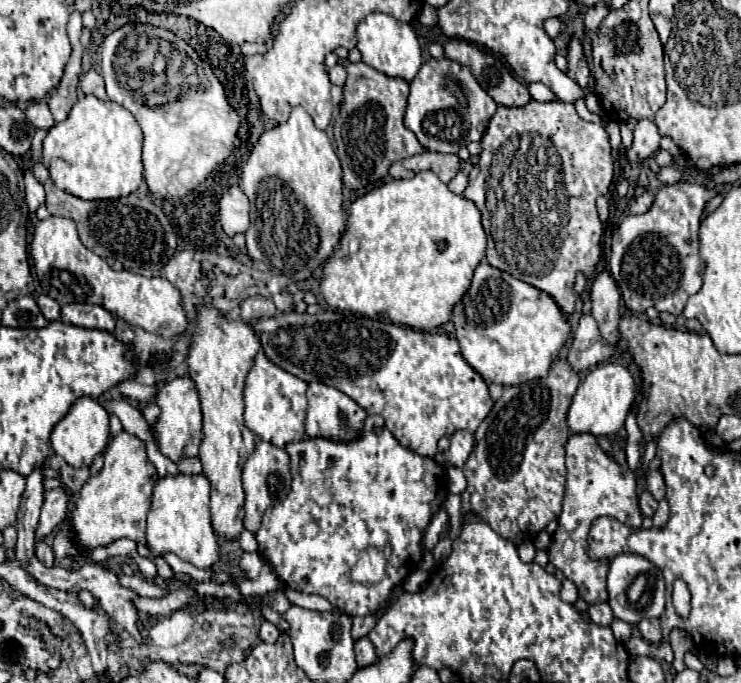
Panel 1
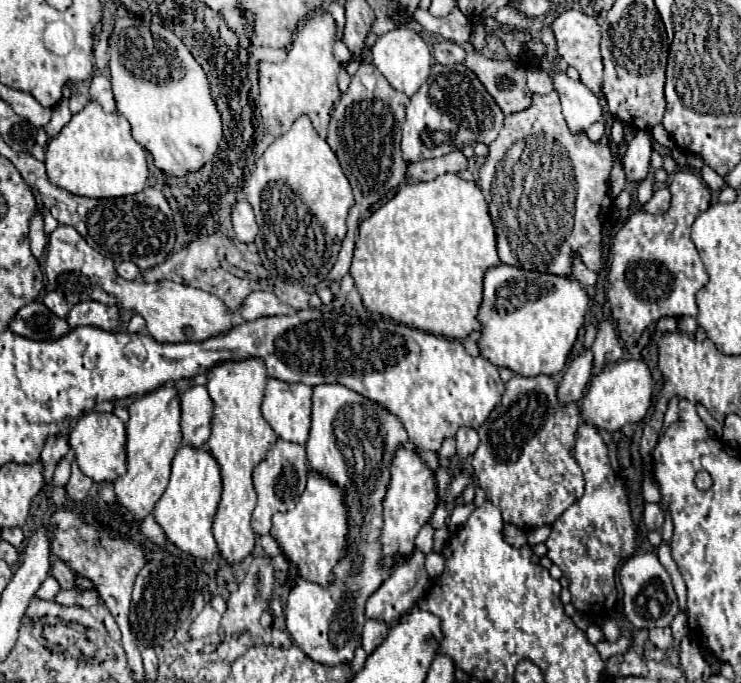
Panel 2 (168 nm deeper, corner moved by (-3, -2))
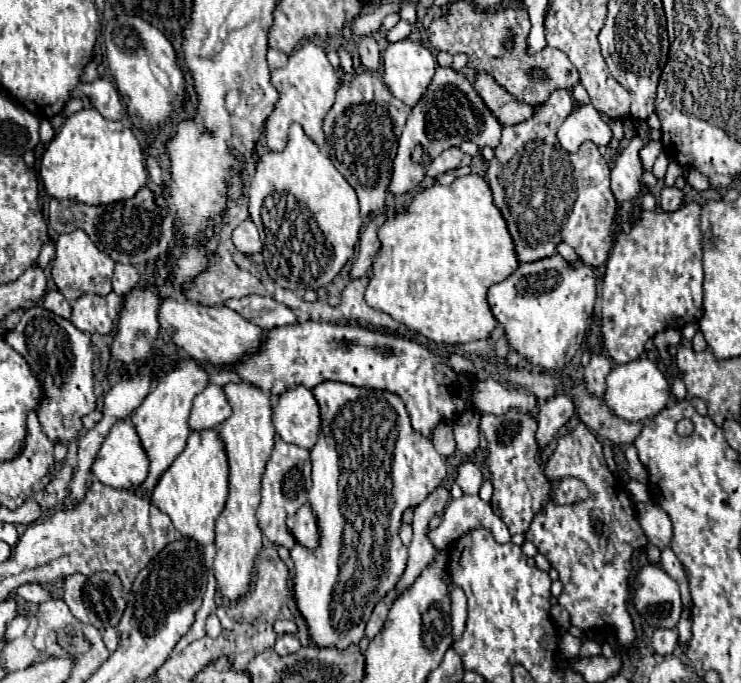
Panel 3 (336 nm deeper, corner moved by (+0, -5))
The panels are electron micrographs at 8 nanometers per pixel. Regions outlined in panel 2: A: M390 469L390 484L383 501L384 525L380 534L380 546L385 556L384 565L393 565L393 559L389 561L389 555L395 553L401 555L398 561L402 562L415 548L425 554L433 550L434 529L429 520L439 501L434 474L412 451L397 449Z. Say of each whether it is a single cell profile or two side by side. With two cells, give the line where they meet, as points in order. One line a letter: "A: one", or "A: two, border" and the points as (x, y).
A: two, border (428, 523), (414, 536), (413, 541), (416, 547)

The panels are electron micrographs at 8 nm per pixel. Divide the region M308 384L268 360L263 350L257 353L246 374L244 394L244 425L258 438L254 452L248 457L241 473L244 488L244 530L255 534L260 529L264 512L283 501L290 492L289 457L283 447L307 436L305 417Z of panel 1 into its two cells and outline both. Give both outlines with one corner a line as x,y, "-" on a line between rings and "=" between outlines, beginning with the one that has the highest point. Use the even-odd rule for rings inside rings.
263,350
257,353
246,374
244,394
244,425
258,440
267,441
276,447
285,447
307,436
305,417
307,411
306,390
308,384
296,375
291,375
268,360
=
256,441
254,452
248,457
241,473
242,486
244,488
244,530
255,534
260,529
264,512
283,501
290,492
291,474
289,468
289,457
286,450
276,447
267,441

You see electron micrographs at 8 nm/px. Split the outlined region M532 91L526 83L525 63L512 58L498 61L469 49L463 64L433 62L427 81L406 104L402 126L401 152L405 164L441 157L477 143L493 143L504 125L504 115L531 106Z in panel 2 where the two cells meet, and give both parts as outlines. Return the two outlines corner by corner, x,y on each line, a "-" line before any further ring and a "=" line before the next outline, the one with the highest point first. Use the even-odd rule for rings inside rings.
469,49
463,64
479,78
504,115
531,106
532,91
526,83
525,63
514,61
510,57
498,61
482,55
476,49
=
433,62
431,74
427,81
406,104
406,118
402,126
401,152
405,164
441,157
451,151
462,150
463,147
475,146
477,143
489,145
493,143
504,125
504,113
495,99
485,90
479,78
473,74
464,64
440,65

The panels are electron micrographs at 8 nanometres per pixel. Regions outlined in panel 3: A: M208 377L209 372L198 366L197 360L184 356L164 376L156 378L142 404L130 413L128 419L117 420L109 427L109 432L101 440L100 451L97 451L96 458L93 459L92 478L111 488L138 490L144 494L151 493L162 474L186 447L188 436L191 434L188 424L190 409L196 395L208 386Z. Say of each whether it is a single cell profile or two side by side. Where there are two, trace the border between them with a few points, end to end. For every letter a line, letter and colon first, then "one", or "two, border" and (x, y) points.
A: two, border (127, 419), (133, 425), (147, 458), (147, 474), (138, 489)

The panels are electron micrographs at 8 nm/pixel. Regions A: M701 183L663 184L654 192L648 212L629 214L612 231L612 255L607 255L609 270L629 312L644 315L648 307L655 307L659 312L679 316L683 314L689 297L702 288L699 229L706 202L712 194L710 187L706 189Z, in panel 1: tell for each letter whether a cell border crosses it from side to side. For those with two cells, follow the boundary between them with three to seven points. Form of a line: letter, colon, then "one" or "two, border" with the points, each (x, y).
A: one

